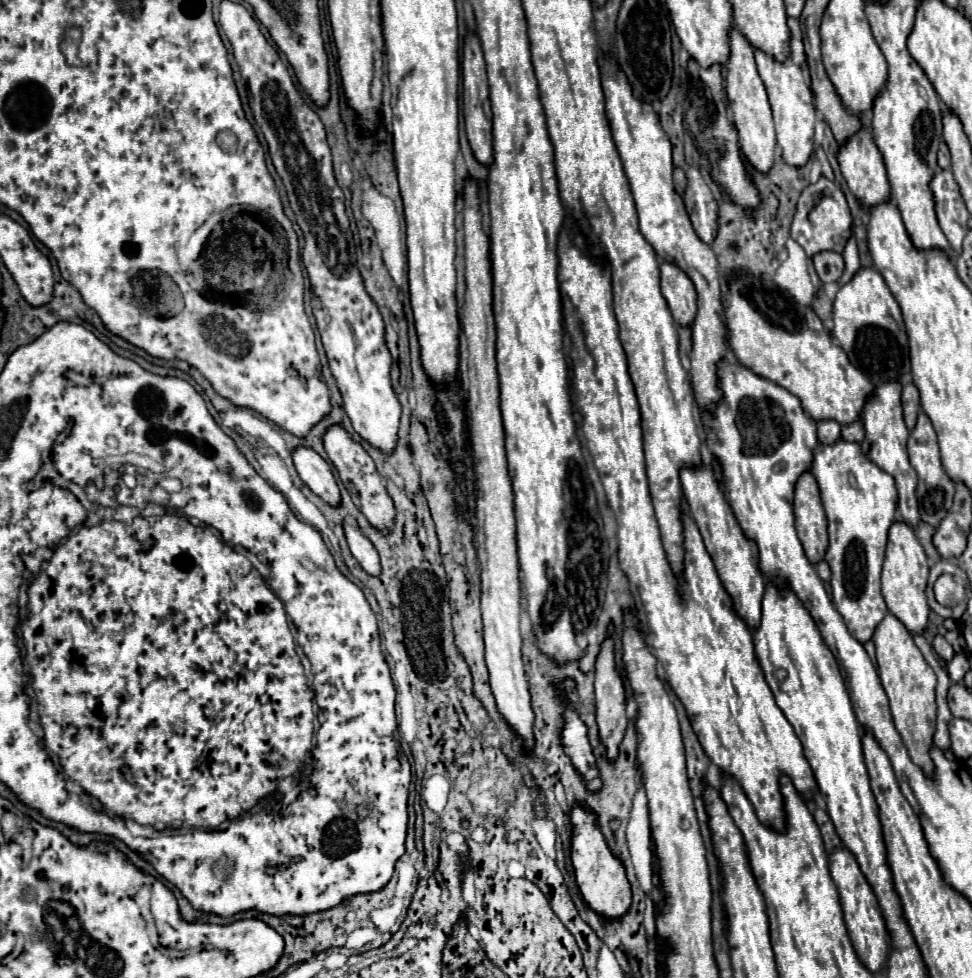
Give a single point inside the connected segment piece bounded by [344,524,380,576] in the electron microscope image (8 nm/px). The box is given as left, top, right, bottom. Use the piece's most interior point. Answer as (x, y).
(361, 548)

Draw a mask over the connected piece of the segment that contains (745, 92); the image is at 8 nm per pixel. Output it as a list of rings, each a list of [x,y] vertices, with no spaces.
[[[736,28],[730,30],[730,56],[726,62],[726,98],[730,104],[732,120],[738,128],[738,142],[740,142],[742,152],[758,170],[766,172],[772,166],[774,146],[776,146],[772,110],[770,110],[764,82],[756,70],[754,48]]]

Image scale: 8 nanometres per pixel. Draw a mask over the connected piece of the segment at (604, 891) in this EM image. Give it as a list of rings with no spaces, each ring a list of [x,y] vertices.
[[[574,804],[570,810],[570,822],[572,822],[570,858],[582,898],[594,912],[600,912],[604,920],[618,920],[620,916],[624,916],[624,912],[628,912],[632,904],[632,886],[626,878],[624,862],[618,856],[612,856],[612,850],[608,848],[608,842],[604,840],[604,834],[596,824],[596,812],[584,808],[584,804]]]

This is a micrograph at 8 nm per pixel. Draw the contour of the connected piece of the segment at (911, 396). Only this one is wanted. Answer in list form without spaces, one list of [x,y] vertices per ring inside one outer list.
[[[906,384],[902,390],[902,408],[904,408],[904,422],[906,428],[912,430],[916,424],[916,416],[920,412],[920,396],[914,384]]]

